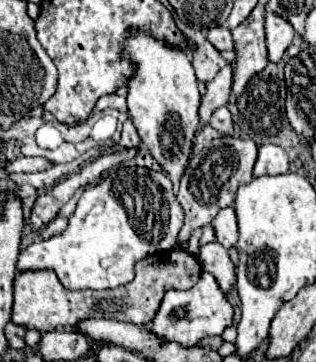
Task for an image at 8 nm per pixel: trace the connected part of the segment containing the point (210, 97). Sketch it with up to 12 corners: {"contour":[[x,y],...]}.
{"contour":[[228,63],[212,81],[200,105],[200,127],[214,109],[228,103],[234,65]]}

